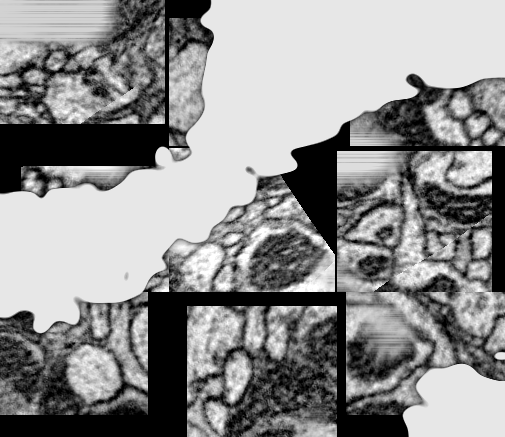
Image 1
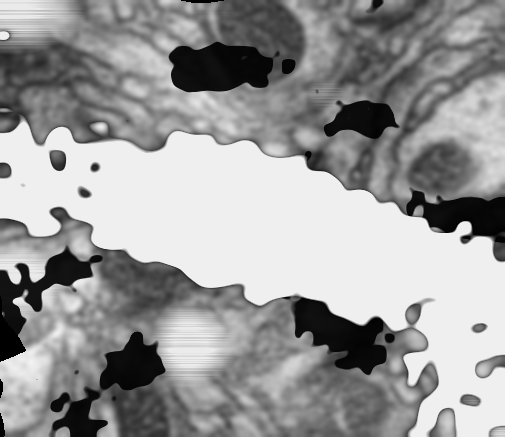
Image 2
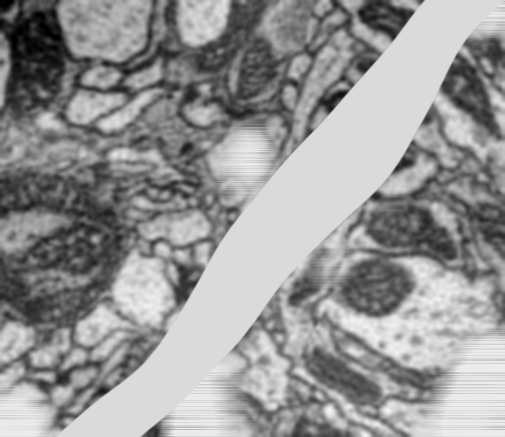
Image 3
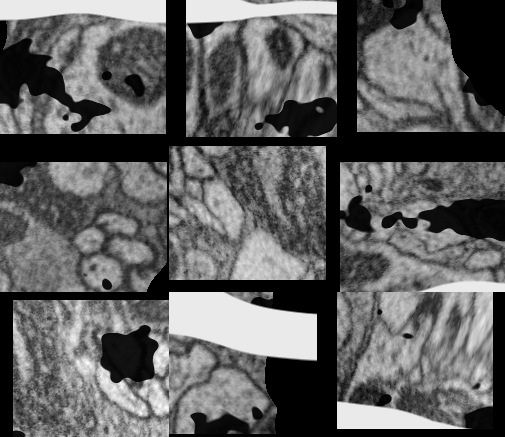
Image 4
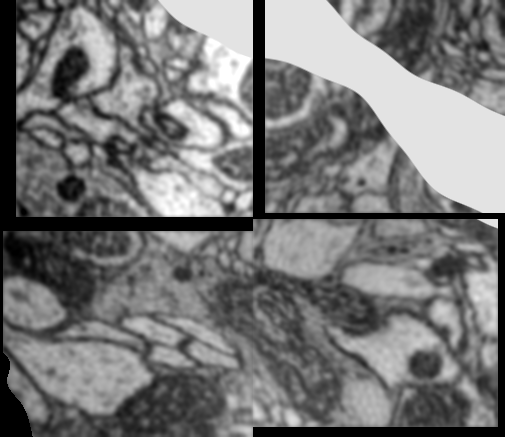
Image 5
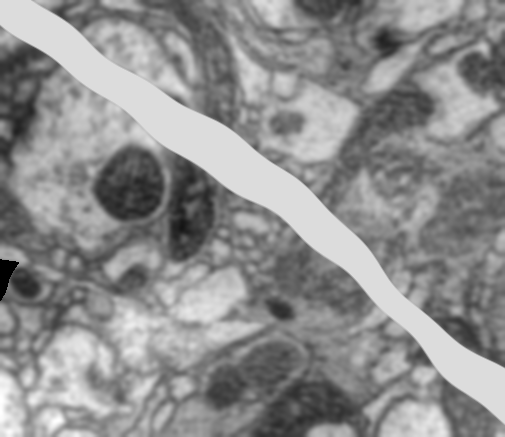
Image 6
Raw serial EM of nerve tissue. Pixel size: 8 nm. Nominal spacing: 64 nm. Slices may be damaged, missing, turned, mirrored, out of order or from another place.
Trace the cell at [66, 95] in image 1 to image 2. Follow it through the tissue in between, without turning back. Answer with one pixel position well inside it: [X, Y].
[237, 343]

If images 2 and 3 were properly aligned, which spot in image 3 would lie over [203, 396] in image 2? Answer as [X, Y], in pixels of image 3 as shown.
[101, 95]

